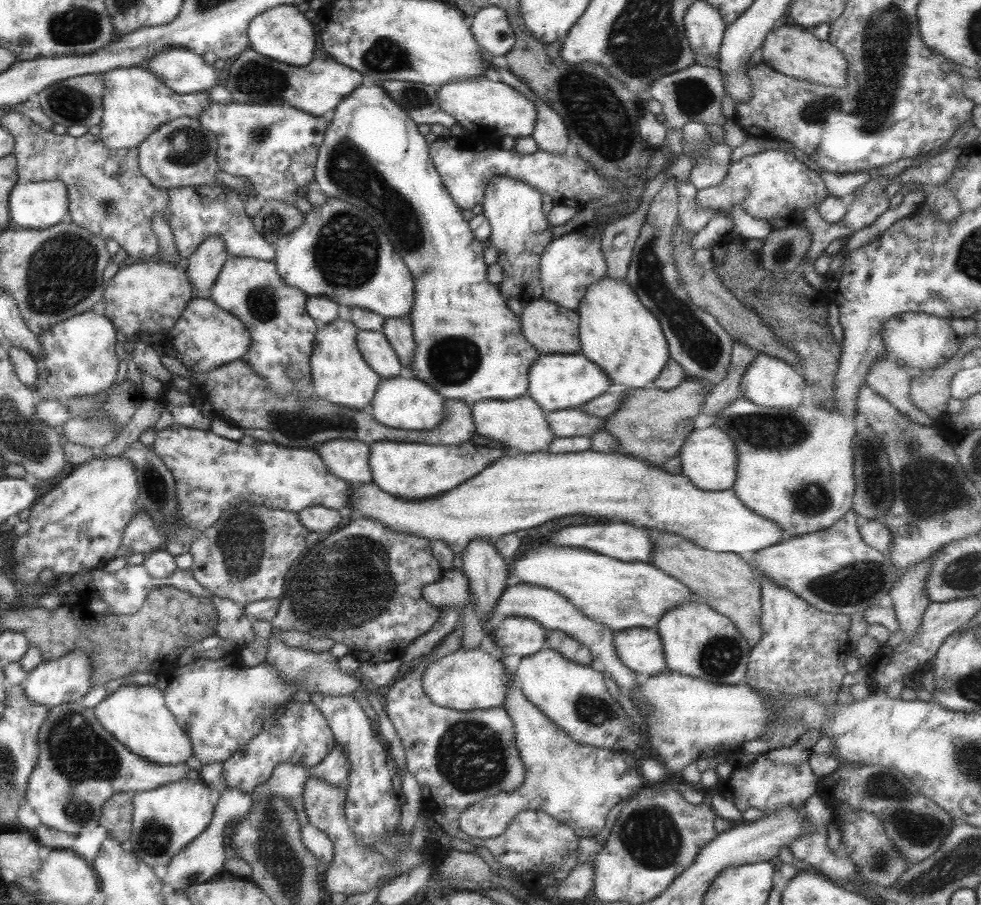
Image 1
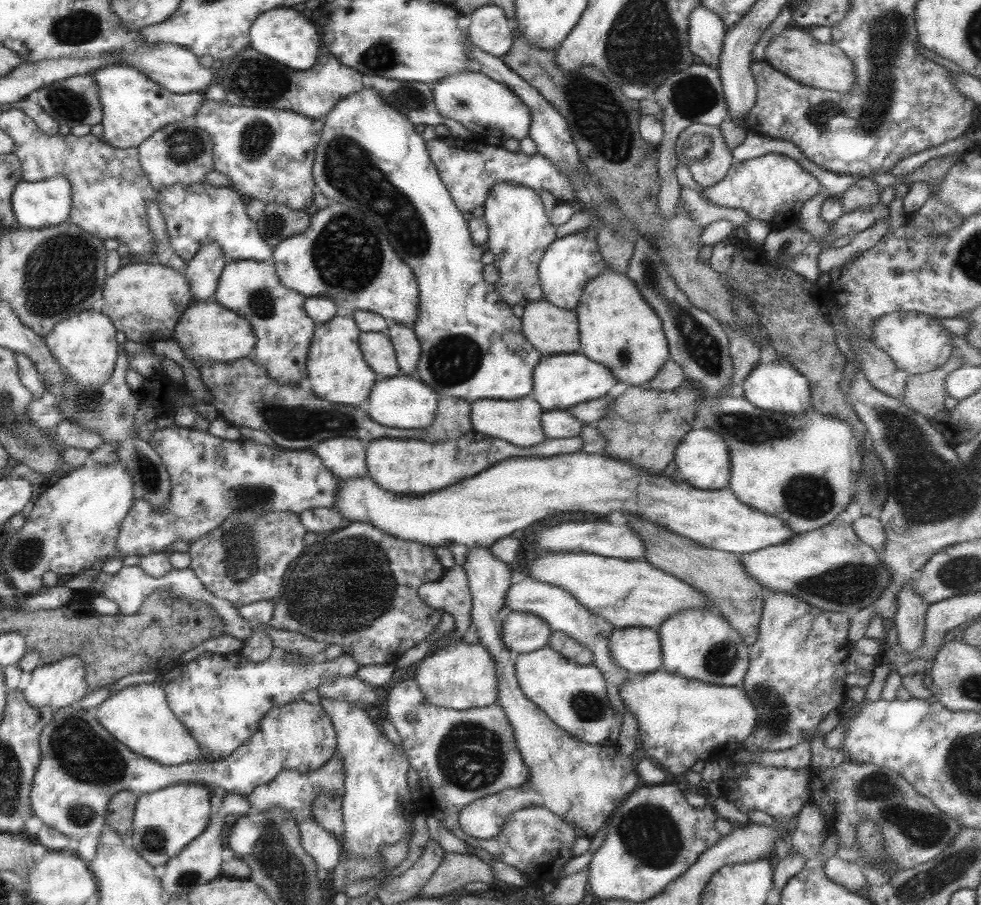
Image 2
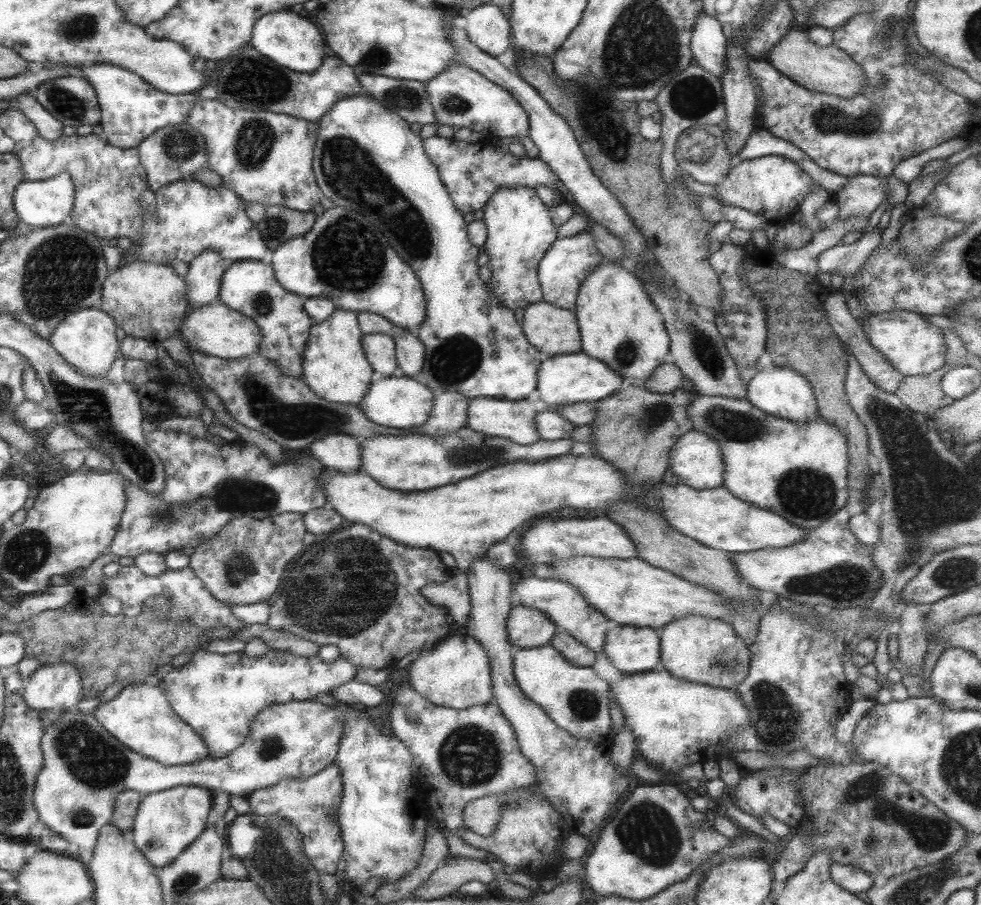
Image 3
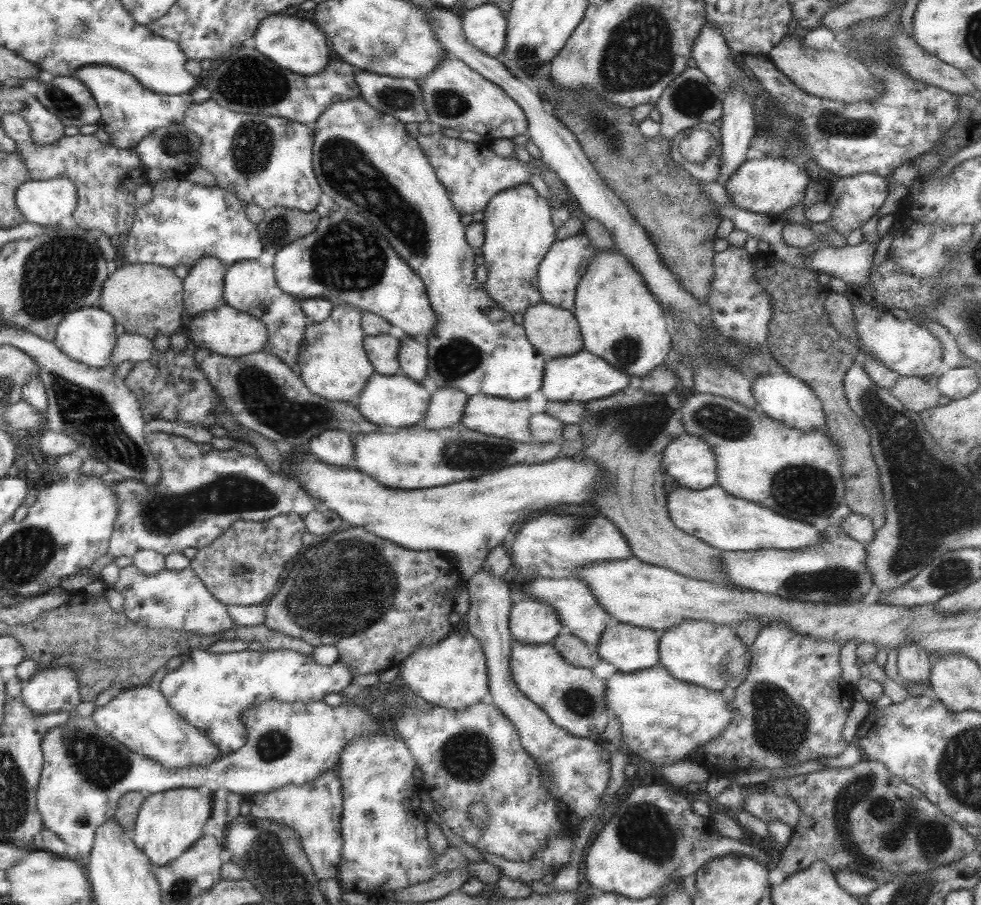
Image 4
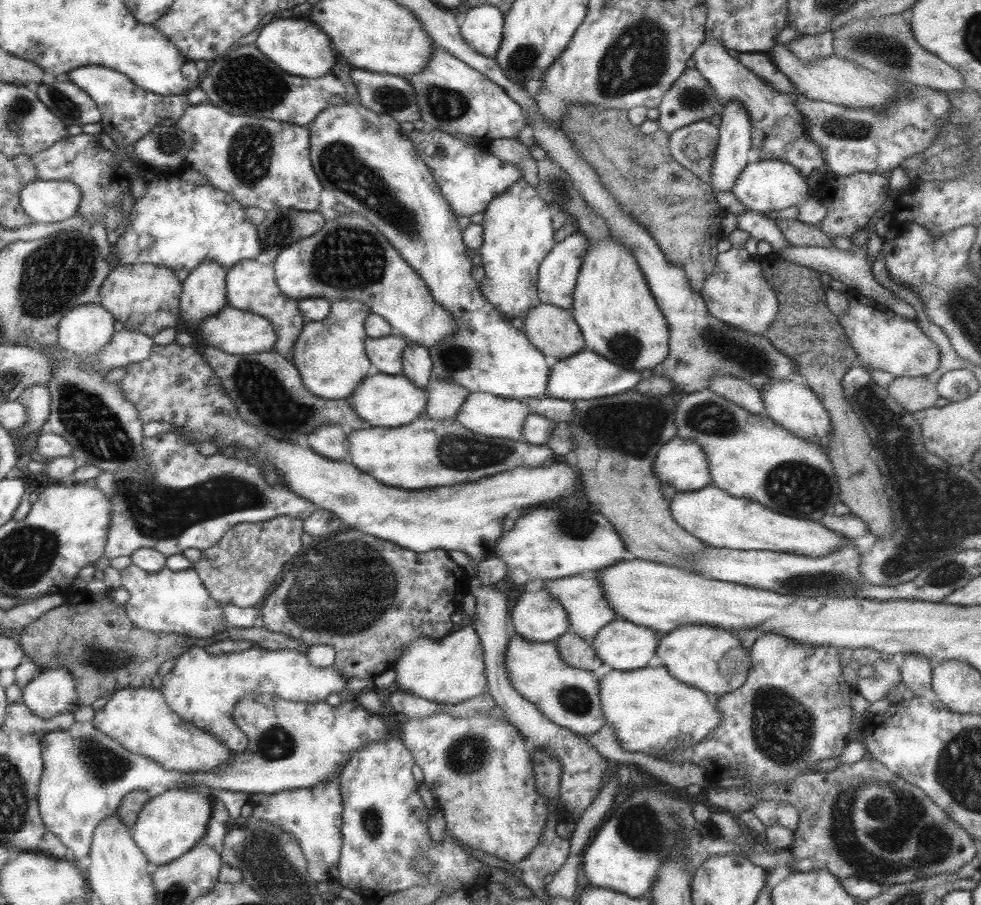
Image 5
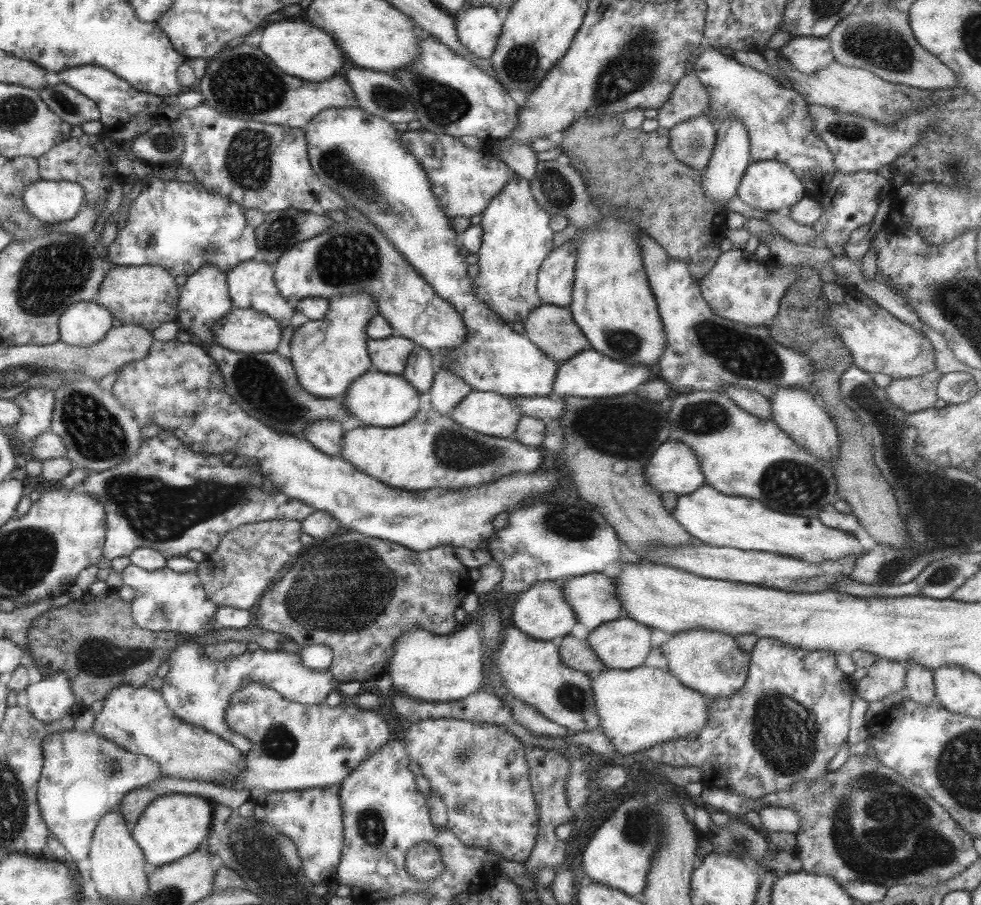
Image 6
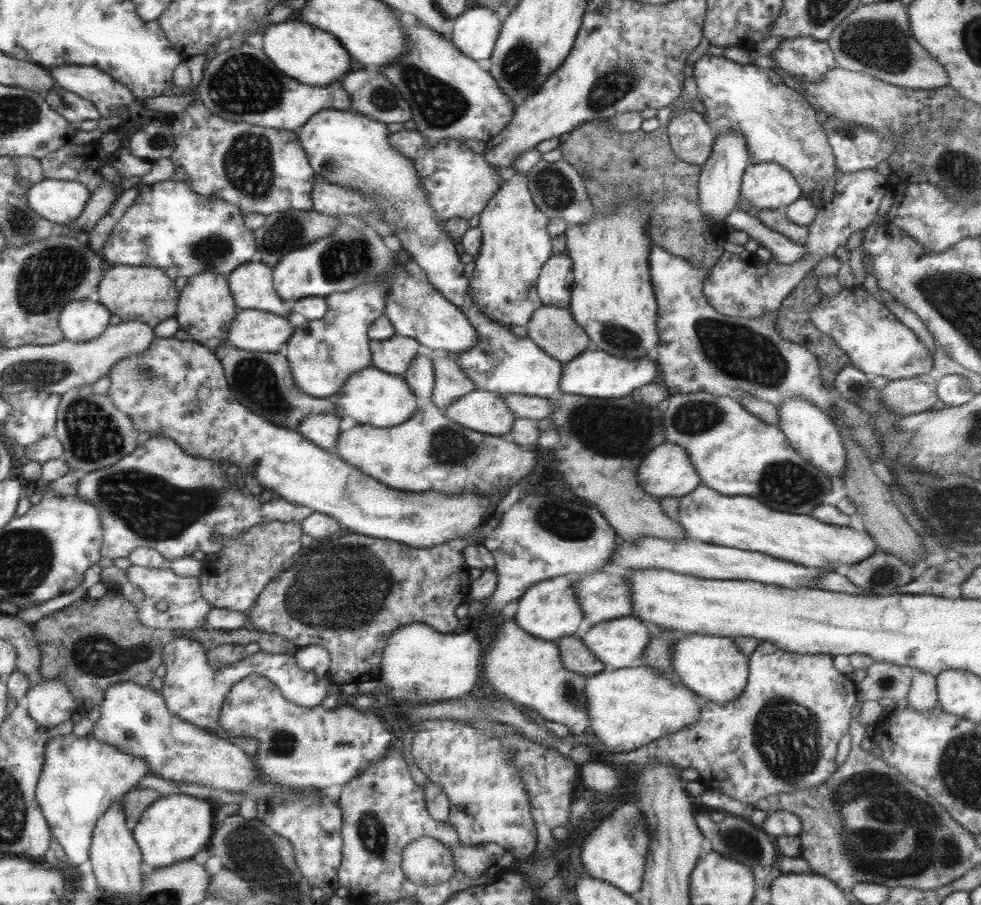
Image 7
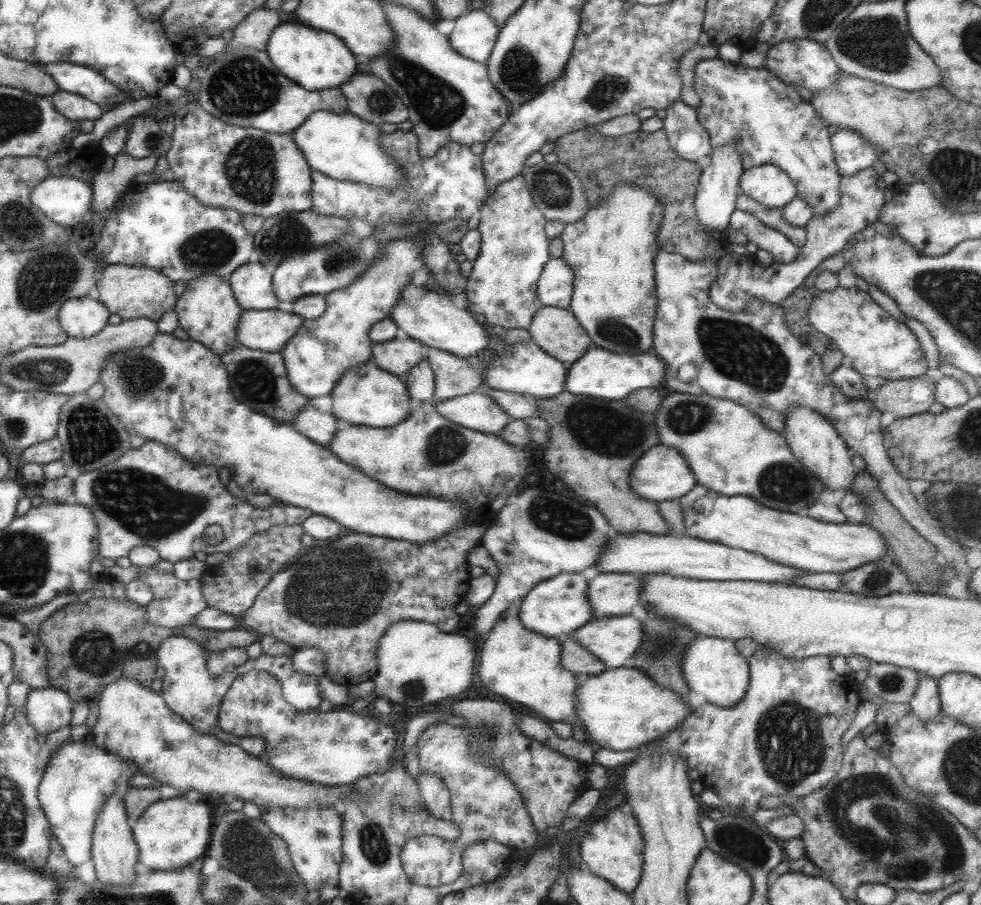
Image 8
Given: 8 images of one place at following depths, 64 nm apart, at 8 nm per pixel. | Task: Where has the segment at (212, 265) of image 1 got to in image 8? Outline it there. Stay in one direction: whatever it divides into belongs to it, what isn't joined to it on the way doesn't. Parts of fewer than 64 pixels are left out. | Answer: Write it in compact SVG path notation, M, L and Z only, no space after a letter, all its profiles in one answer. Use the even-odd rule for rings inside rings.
M206 274L186 282L184 293L177 298L175 311L180 328L184 328L190 340L201 343L214 354L222 356L237 345L235 330L243 308L236 302L228 278Z

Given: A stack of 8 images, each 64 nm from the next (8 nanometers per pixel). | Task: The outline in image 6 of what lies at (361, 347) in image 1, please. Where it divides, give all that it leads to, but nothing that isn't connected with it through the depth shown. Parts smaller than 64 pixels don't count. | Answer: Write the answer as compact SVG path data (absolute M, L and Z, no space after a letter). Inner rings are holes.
M389 337L382 340L369 339L367 347L372 368L393 375L402 374L402 371L406 368L408 355L414 349L424 349L403 337Z

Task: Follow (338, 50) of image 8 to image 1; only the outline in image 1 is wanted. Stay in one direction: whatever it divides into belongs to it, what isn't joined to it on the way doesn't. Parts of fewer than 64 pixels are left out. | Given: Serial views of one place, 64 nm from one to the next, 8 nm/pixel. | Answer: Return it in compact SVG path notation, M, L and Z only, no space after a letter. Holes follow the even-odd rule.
M283 4L262 11L248 25L249 46L262 56L288 64L288 68L303 67L312 61L316 36L312 22L302 13L297 5Z

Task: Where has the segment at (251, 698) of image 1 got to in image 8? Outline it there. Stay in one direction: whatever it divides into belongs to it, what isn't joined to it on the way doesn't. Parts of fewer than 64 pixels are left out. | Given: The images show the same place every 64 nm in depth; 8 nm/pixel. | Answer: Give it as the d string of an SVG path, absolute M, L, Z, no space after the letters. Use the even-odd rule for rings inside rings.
M182 636L166 638L158 646L156 654L158 666L164 668L164 684L162 684L161 696L169 710L172 710L174 714L192 724L198 733L214 735L214 737L218 737L218 739L227 744L242 748L252 757L259 758L265 752L263 738L255 736L253 733L224 731L218 726L220 704L231 684L236 681L236 678L242 677L242 674L246 674L250 670L264 670L264 672L268 672L270 677L280 682L283 698L288 704L303 714L319 709L319 705L323 700L321 698L321 688L319 688L319 678L296 671L292 667L292 657L287 655L273 656L262 654L256 659L250 657L248 661L242 663L242 666L238 666L237 669L226 671L222 675L212 675L208 671L208 667L206 667L208 655L202 649L202 645L196 642L195 638L191 639Z

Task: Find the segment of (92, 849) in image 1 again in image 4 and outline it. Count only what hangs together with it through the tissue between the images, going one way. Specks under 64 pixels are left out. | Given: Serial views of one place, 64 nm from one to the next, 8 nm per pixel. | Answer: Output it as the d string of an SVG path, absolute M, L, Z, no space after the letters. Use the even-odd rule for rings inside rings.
M264 701L261 702L260 705L255 705L251 707L248 711L245 711L242 716L242 721L246 726L246 743L244 747L232 752L228 755L222 755L221 758L216 759L216 761L206 765L206 766L192 766L192 767L182 767L182 768L173 768L168 769L163 767L160 763L154 762L154 759L142 756L141 754L136 754L133 751L130 751L128 748L125 748L120 742L117 742L116 739L112 738L110 734L106 731L98 728L98 725L94 723L94 719L92 717L82 717L78 716L75 710L69 713L70 721L66 721L66 724L56 726L50 731L48 731L42 738L41 750L43 753L43 767L41 770L40 780L38 783L38 788L36 789L36 806L38 810L38 814L40 814L41 819L43 820L43 827L45 829L50 830L58 836L58 838L62 839L67 846L67 855L70 856L72 861L77 862L78 865L85 868L90 860L90 852L92 848L92 844L94 842L94 834L96 834L96 829L100 828L102 824L109 822L116 812L118 801L122 795L128 792L139 792L142 793L145 797L147 795L161 793L162 791L174 790L174 789L201 789L206 793L211 795L216 792L216 790L223 788L224 790L228 790L228 792L234 792L234 794L242 794L244 796L254 795L254 794L262 794L269 793L271 790L275 791L278 788L282 788L288 785L304 785L308 782L314 781L316 777L322 775L322 773L326 773L328 770L337 770L338 763L340 763L340 754L344 749L344 746L355 740L356 737L364 737L366 734L370 734L372 736L382 735L384 734L381 726L378 725L378 721L376 717L372 718L370 714L366 712L364 707L359 707L358 705L354 705L352 702L347 702L346 704L342 704L340 706L336 706L336 708L332 708L332 706L327 706L324 701L310 701L310 702L280 702L280 701Z

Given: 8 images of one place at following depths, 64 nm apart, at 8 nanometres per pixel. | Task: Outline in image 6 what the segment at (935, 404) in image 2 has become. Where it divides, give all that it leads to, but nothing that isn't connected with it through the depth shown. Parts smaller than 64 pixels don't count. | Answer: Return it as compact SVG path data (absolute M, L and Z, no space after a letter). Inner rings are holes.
M934 369L912 378L892 379L884 388L886 399L908 414L932 408L938 400L940 377L940 372Z

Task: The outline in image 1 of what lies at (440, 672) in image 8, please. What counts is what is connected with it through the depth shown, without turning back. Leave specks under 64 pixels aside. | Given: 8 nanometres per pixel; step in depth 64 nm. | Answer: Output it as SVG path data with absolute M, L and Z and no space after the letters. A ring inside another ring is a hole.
M460 648L452 654L432 660L422 672L425 696L435 706L456 711L491 710L505 706L509 694L510 673L504 663L478 648Z

